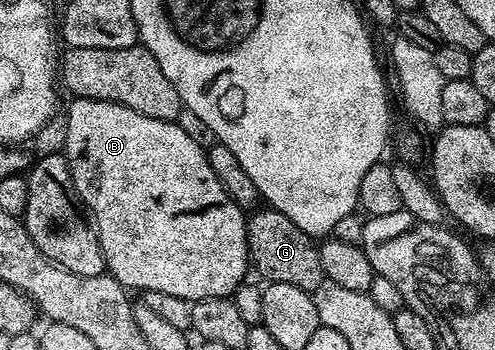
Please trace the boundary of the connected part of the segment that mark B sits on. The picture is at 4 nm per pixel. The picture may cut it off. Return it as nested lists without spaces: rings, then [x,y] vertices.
[[[80,97],[71,100],[70,110],[66,113],[66,149],[64,148],[64,156],[68,167],[70,168],[70,174],[72,175],[72,183],[74,184],[74,189],[78,193],[78,199],[82,202],[83,206],[88,210],[89,216],[92,218],[93,228],[96,230],[98,235],[98,242],[102,248],[102,254],[106,260],[106,269],[108,270],[109,276],[115,277],[120,284],[125,285],[127,290],[135,291],[134,289],[139,289],[139,291],[145,291],[151,289],[152,291],[164,291],[164,295],[180,295],[180,299],[189,301],[191,303],[195,301],[203,301],[209,297],[230,297],[233,293],[238,290],[239,285],[243,284],[247,280],[246,269],[248,273],[248,266],[250,265],[250,248],[246,242],[246,218],[247,214],[244,210],[238,206],[230,197],[228,191],[225,187],[221,185],[220,179],[216,177],[215,171],[212,169],[212,165],[209,163],[207,157],[207,150],[200,147],[200,143],[196,143],[191,137],[189,137],[184,130],[179,127],[177,121],[161,121],[160,119],[152,119],[148,115],[140,115],[136,111],[132,111],[128,107],[123,105],[117,105],[111,101],[93,101],[87,97]]]

